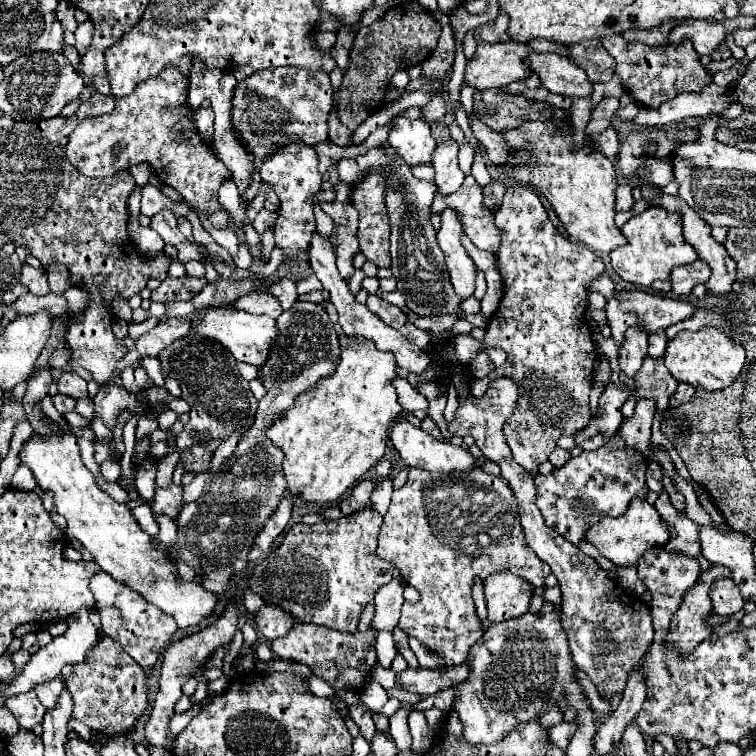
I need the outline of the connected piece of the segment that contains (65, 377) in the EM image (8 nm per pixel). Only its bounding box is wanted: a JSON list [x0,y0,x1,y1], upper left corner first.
[58,371,88,399]

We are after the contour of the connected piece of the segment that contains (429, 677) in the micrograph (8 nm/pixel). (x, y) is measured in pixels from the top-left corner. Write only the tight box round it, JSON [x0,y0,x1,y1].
[398,663,470,695]

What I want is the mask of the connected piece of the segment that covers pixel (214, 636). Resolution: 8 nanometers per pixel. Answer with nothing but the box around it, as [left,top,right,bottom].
[146,603,238,751]

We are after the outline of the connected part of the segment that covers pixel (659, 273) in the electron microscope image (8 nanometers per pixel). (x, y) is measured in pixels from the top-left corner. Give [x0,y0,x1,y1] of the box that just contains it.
[610,205,698,287]

